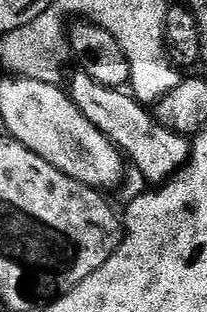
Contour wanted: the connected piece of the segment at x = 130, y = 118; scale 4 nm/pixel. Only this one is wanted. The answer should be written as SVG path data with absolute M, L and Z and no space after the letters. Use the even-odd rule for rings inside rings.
M79 69L73 71L72 80L70 80L71 75L67 80L66 90L72 96L74 105L78 105L78 109L82 109L82 113L86 113L86 121L94 124L107 139L111 139L120 148L121 152L126 156L127 162L131 166L132 163L136 166L137 173L148 182L148 185L163 185L167 183L187 163L190 154L190 139L187 134L174 131L170 127L164 127L160 124L160 120L156 118L155 114L145 104L136 98L135 94L118 87L102 85L98 80L92 79L90 73L85 71Z

